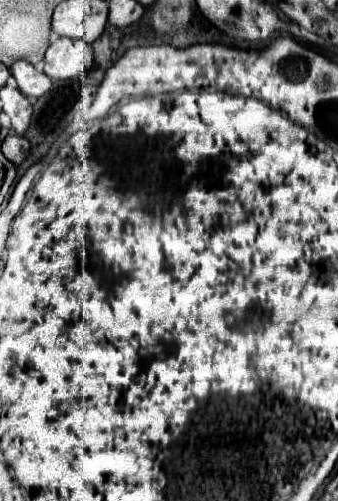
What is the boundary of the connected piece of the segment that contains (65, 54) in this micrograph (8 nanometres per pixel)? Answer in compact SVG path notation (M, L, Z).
M58 37L46 49L44 73L50 79L72 79L88 71L92 65L92 49L88 43Z

